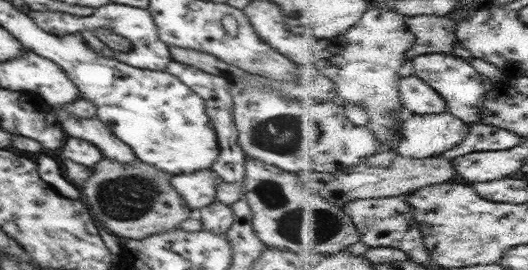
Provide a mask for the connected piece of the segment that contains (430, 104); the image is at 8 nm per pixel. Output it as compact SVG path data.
M416 73L402 77L401 92L403 105L410 114L441 114L449 111L445 96Z

